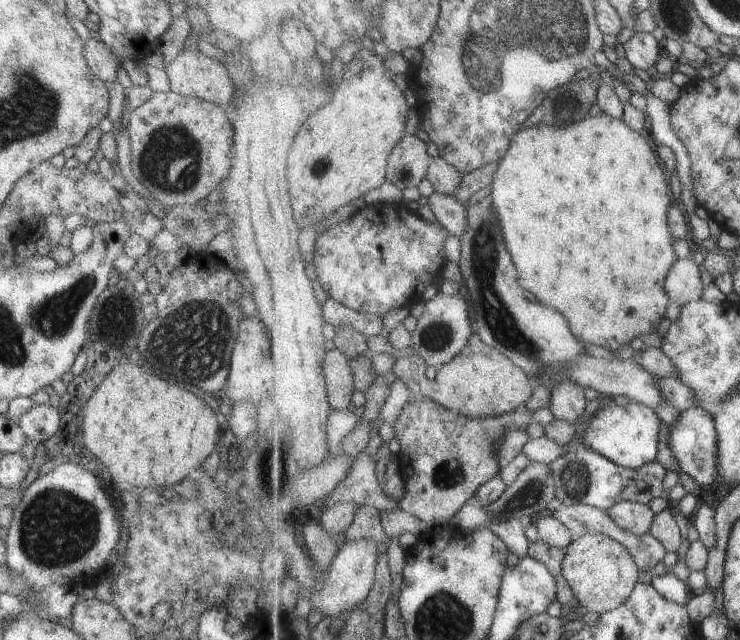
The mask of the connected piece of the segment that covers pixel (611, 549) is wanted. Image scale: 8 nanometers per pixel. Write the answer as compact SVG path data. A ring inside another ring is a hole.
M588 533L577 536L567 548L564 572L570 581L581 606L590 612L603 615L619 609L635 593L638 582L639 563L623 542L604 533Z

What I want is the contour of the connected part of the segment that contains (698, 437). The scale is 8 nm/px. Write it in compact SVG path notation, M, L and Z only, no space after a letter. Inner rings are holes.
M698 406L682 411L678 421L671 427L669 435L669 446L677 459L681 470L691 475L701 487L712 482L717 482L720 478L720 432L716 426L716 420L708 410Z

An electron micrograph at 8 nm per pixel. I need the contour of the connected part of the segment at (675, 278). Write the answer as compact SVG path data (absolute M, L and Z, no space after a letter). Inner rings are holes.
M693 257L681 258L674 264L666 282L666 290L669 290L673 302L683 307L704 296L707 286L702 278L703 270Z

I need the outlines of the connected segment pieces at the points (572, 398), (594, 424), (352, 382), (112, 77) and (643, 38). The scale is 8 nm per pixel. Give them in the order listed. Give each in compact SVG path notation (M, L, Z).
M562 382L560 386L553 389L552 404L550 406L553 414L576 424L588 408L589 400L586 400L586 387L580 385L578 382Z
M612 402L581 427L578 439L583 443L583 447L599 452L624 467L634 469L657 460L660 454L660 430L662 418L652 407L640 402L629 402L627 406Z
M337 347L327 354L325 362L328 398L333 410L348 410L356 392L356 376L348 356Z
M93 37L83 41L84 58L96 78L100 78L106 84L114 84L122 61L112 54L112 50L106 44L102 44Z
M637 33L624 44L626 48L626 57L635 68L640 68L652 73L658 62L666 55L664 50L664 41L656 39L652 33Z

